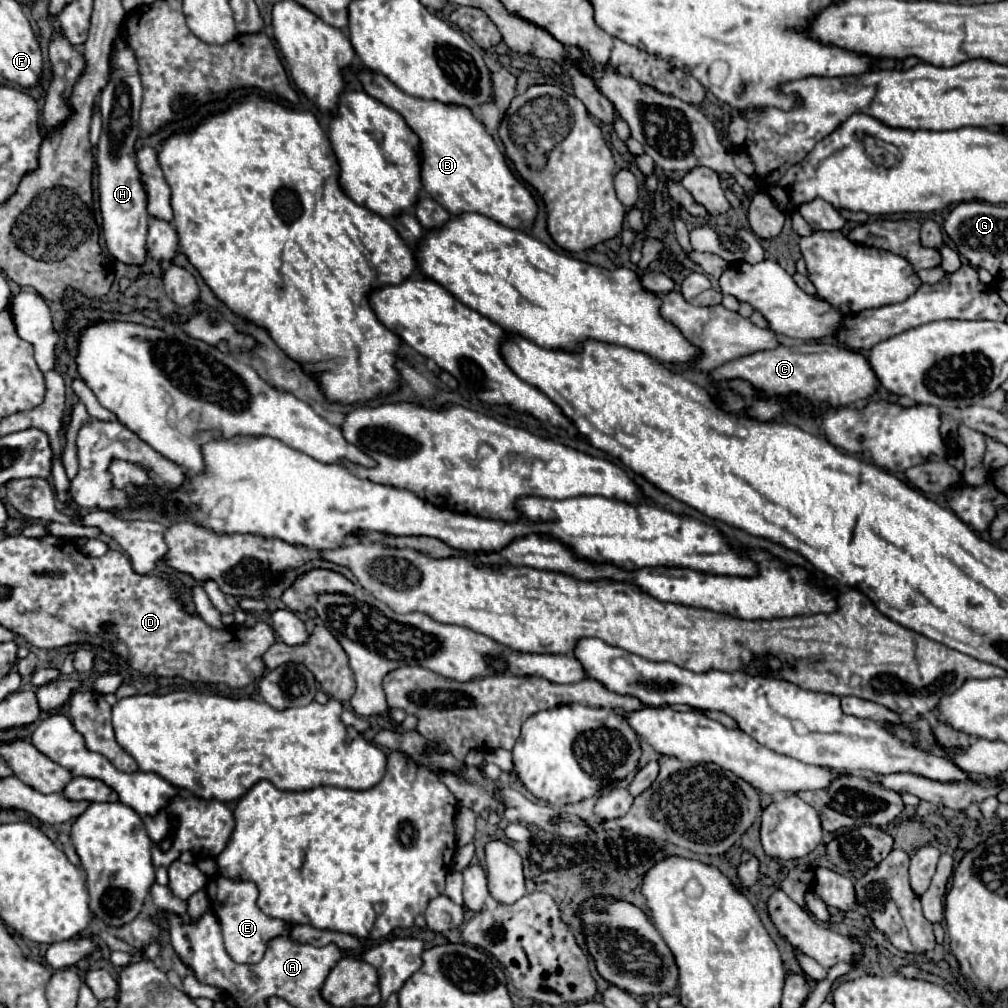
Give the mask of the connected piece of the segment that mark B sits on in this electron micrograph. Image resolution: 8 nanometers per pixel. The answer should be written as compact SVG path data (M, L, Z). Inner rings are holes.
M362 72L360 82L370 96L402 114L408 126L418 134L424 162L422 184L430 198L454 216L478 212L500 222L502 226L524 230L526 234L532 230L538 214L538 204L532 192L512 174L500 148L486 128L474 118L470 108L408 96L388 78L374 72Z

